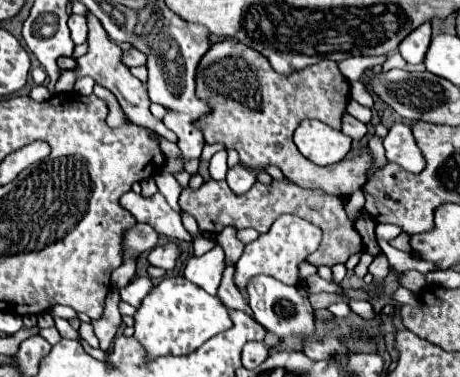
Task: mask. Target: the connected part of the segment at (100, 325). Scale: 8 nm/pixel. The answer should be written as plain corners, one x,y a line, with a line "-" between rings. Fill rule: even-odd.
112,289
106,297
106,309
104,309
104,315
96,321
92,321
94,325
94,333
96,337
100,339
100,349
102,351
108,351
110,345
112,345
112,339
122,323
122,315
118,311
118,301
120,301
120,295
116,289

